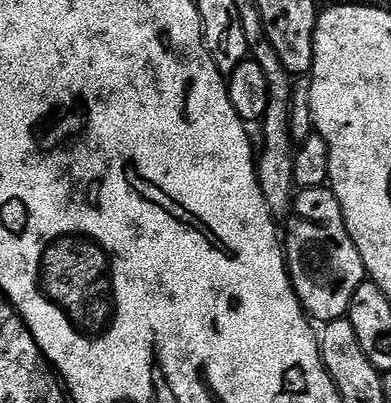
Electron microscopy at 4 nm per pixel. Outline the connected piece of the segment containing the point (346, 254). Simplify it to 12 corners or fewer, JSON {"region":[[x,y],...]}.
{"region":[[325,186],[301,190],[283,230],[306,315],[346,317],[367,275]]}

